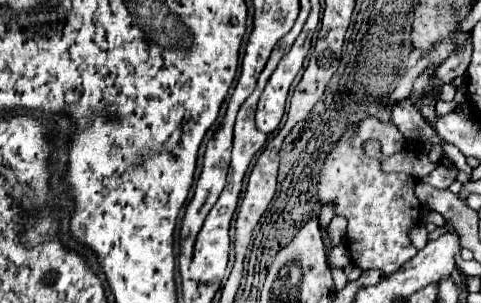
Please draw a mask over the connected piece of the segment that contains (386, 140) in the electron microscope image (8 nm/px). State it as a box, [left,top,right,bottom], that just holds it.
[319,116,421,274]

